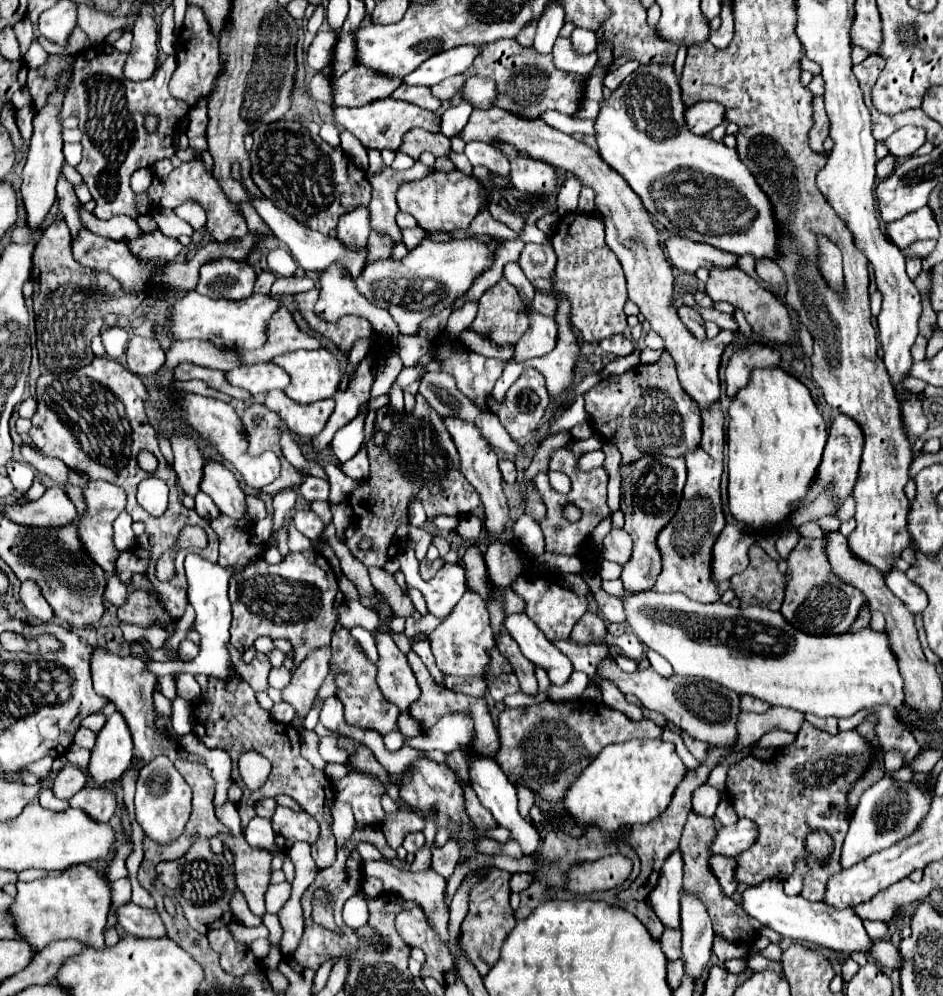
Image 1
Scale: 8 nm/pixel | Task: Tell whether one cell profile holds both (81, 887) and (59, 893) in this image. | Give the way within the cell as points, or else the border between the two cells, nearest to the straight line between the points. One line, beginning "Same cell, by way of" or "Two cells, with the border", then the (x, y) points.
Same cell, by way of (60, 896)

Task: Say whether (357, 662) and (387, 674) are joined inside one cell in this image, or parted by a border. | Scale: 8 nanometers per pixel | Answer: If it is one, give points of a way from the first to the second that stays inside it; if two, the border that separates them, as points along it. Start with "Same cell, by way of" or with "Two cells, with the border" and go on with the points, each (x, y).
Two cells, with the border (376, 666), (376, 681), (380, 691), (401, 712)

